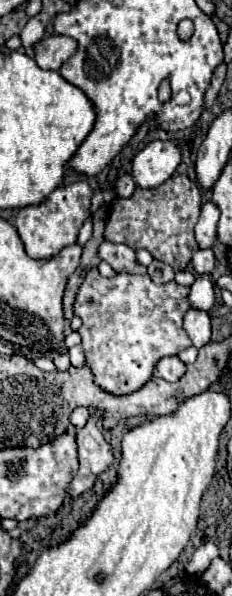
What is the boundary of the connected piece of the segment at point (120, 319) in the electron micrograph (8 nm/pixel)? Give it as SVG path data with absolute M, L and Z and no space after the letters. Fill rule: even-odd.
M90 269L80 285L76 295L74 313L82 319L82 327L78 329L82 337L82 345L86 351L86 365L94 375L94 383L112 395L128 395L138 391L152 379L154 365L166 355L178 355L180 351L192 345L190 337L182 327L182 317L190 309L188 305L188 287L178 285L176 281L156 285L148 275L114 275L102 277L98 269Z

